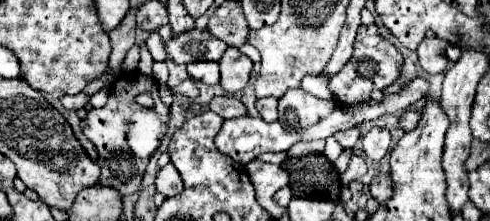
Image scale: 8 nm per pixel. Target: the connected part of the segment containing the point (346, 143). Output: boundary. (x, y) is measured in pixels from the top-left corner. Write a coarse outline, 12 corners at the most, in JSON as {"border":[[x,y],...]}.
{"border":[[358,128],[336,134],[342,150],[352,150],[360,134]]}

